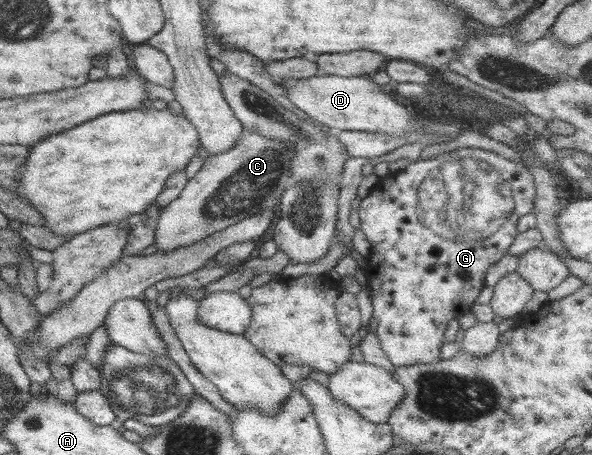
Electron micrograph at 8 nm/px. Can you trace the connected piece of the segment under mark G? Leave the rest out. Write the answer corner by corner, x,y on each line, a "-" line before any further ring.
468,147
461,153
452,156
435,157
434,159
418,159
411,161
400,171
389,172
376,180
371,192
359,202
359,228
365,233
365,238
371,243
369,260
366,265
368,274
368,290
373,306
373,318
377,320
376,335
380,340
381,348
388,359
397,366
413,366
418,364
431,364
441,359
441,346
445,344
444,337
447,325
453,318
469,314
472,306
484,288
484,278
491,265
494,265
502,256
508,253
509,247
517,236
516,226
520,217
532,212
536,199
536,186
528,166
505,159
495,152
481,148

